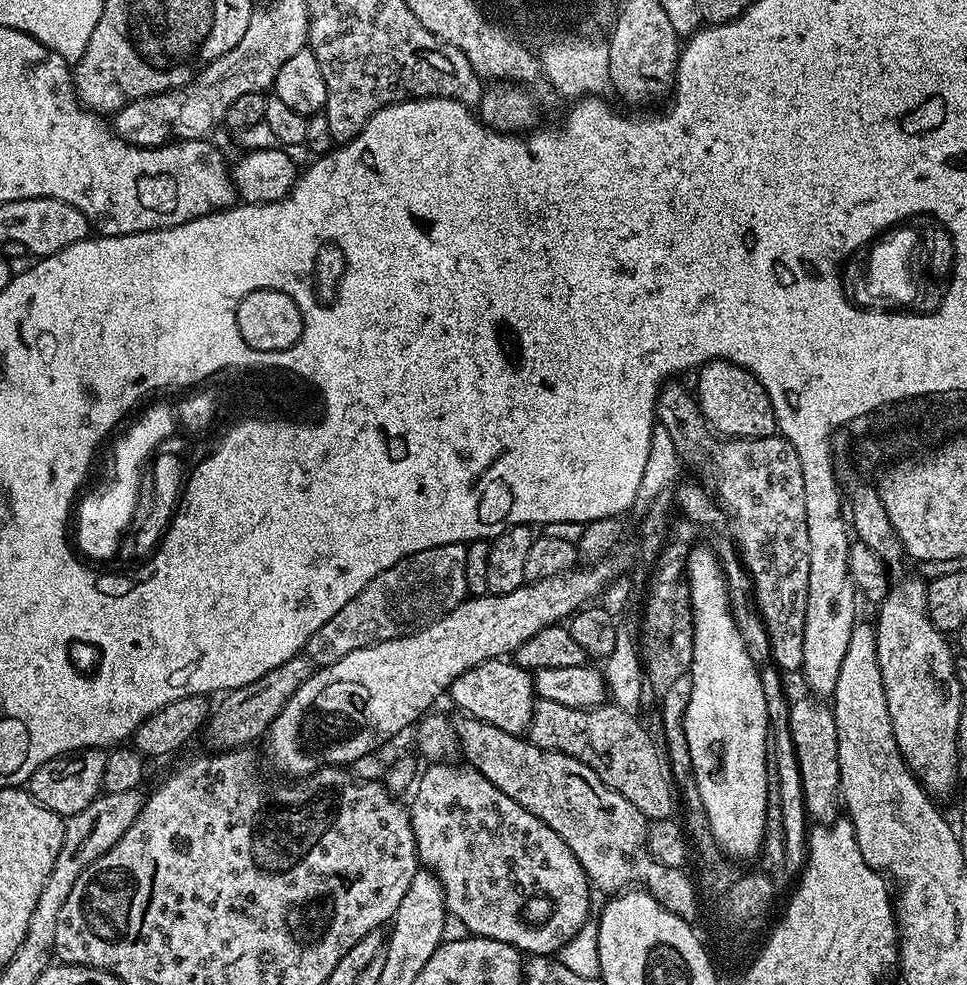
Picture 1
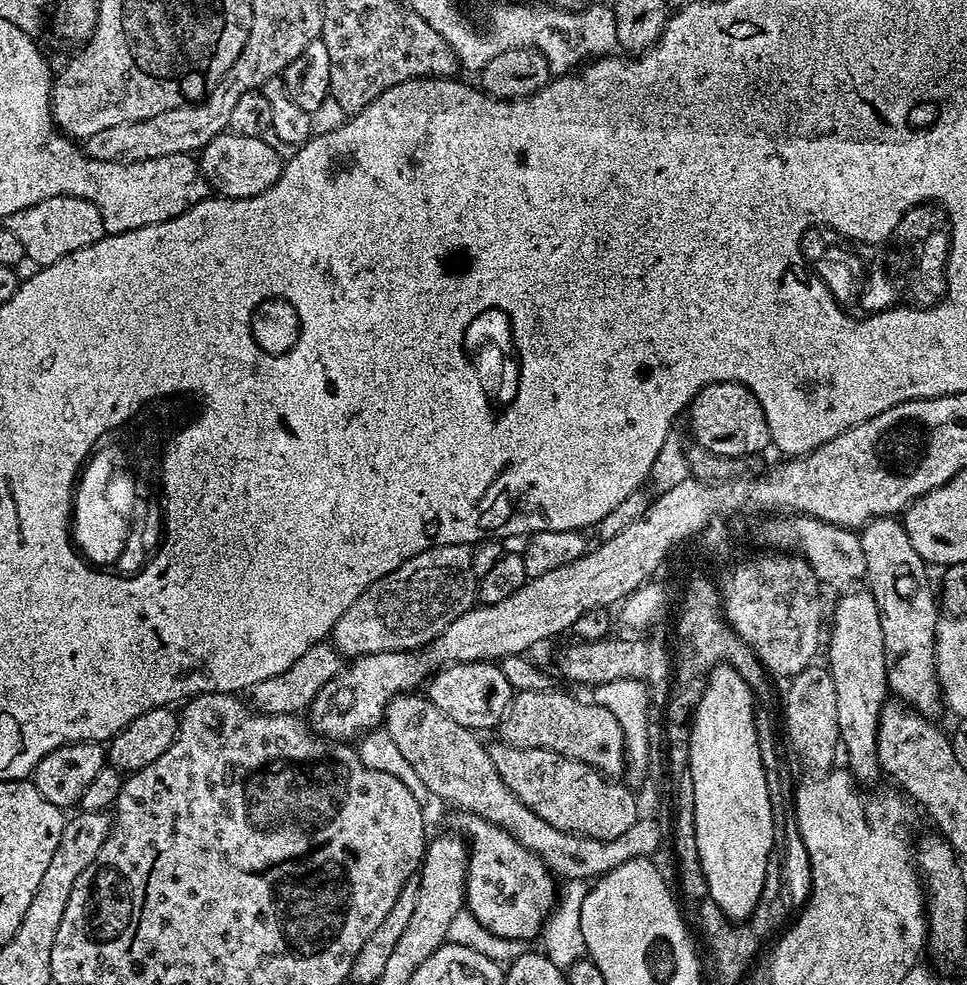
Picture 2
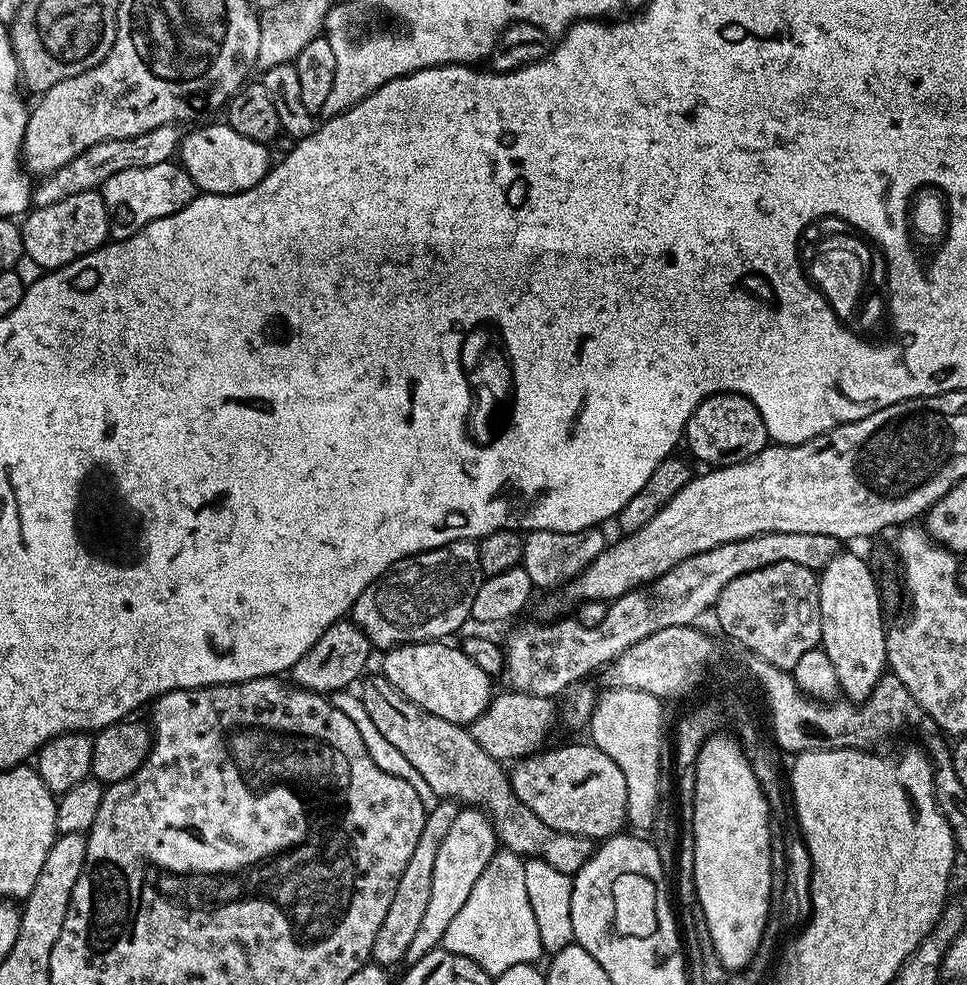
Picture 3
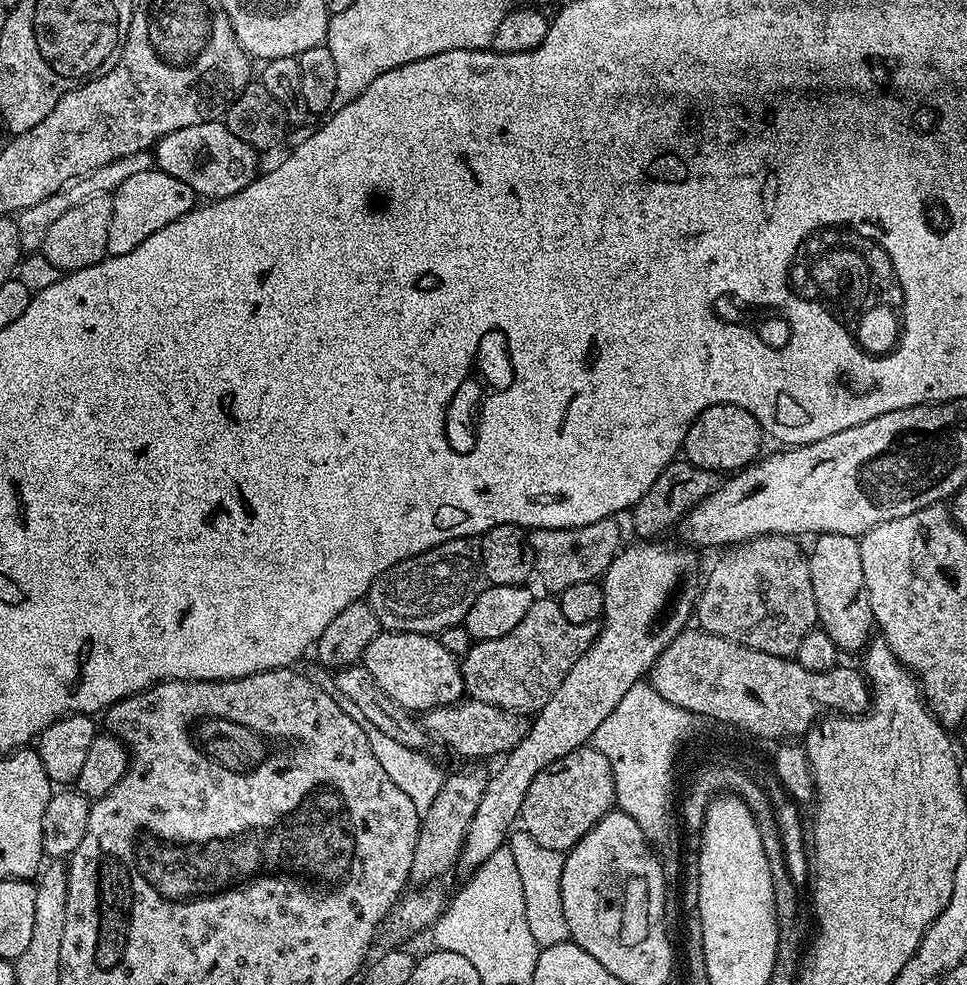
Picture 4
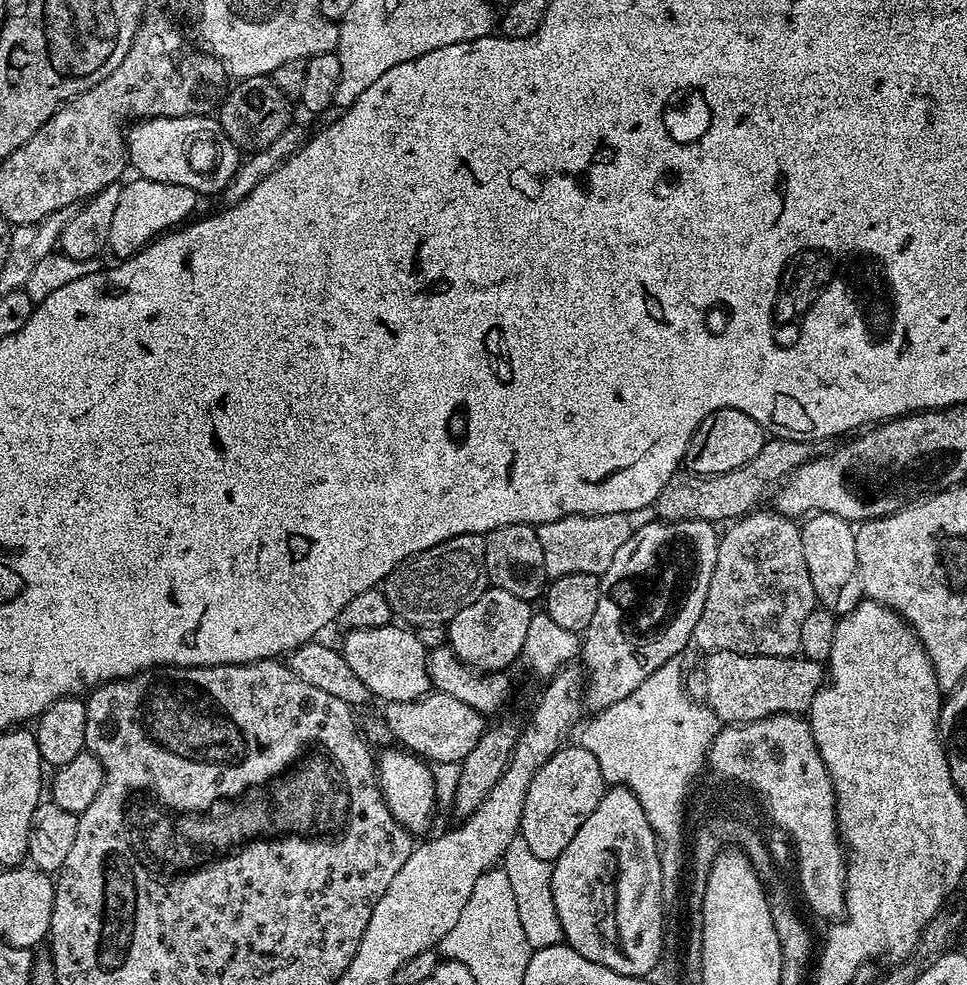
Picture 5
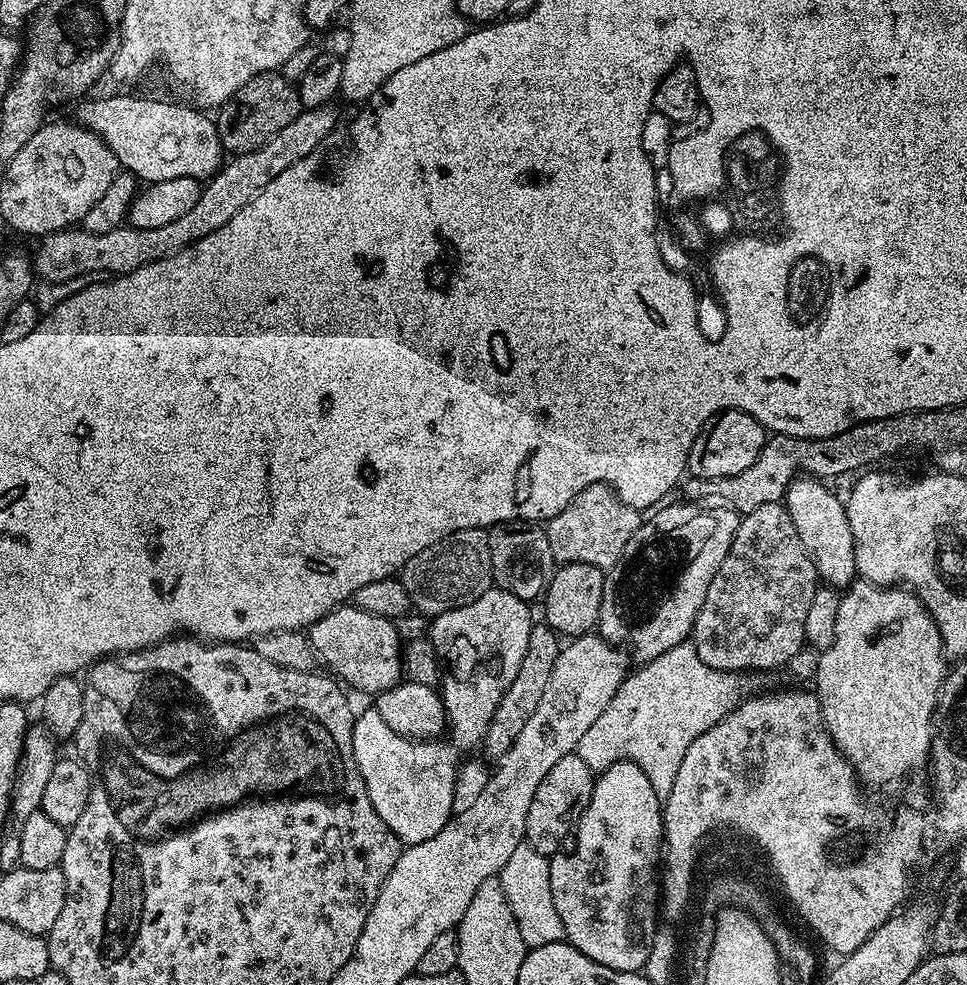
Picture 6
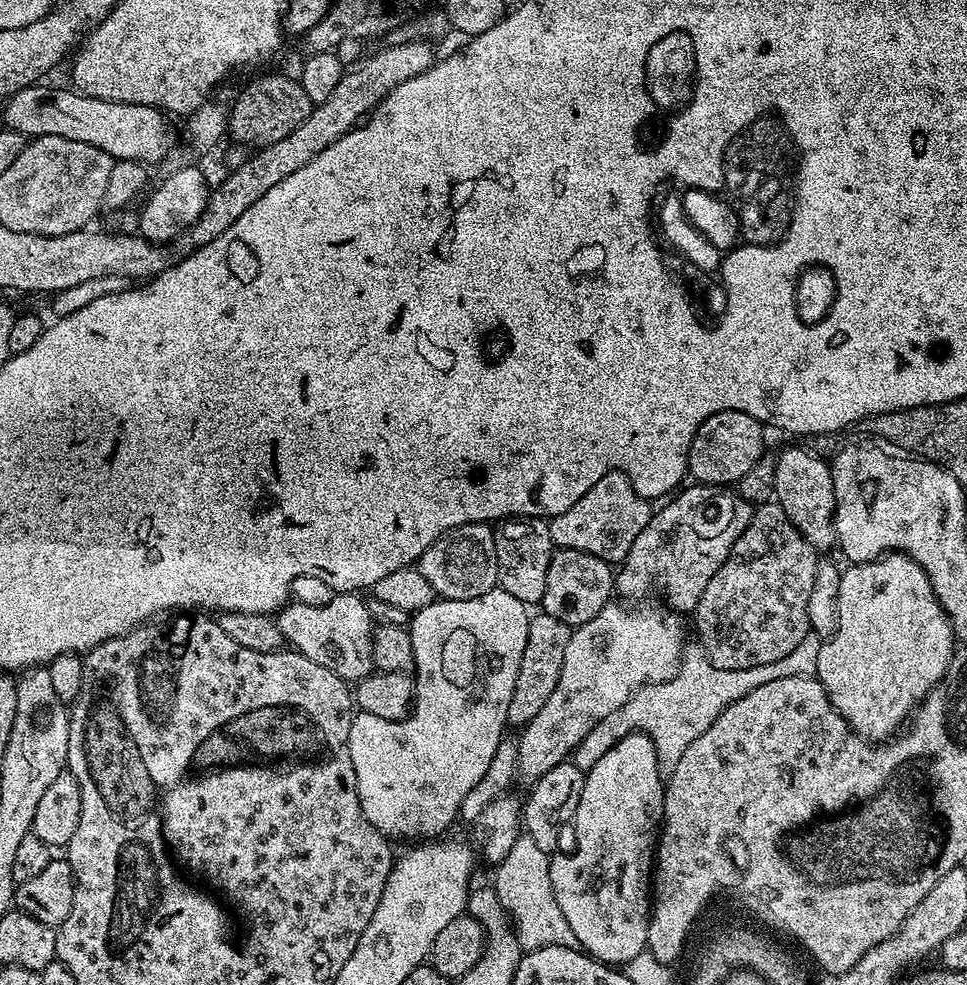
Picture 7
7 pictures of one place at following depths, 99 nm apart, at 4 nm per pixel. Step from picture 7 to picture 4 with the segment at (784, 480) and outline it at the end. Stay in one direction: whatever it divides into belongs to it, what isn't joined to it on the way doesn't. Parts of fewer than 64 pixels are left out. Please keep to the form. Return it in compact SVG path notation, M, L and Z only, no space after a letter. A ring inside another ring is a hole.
M825 532L815 537L816 545L808 556L810 582L814 586L816 619L819 627L840 649L841 653L859 653L869 643L874 632L874 621L866 586L862 578L860 541L855 536Z

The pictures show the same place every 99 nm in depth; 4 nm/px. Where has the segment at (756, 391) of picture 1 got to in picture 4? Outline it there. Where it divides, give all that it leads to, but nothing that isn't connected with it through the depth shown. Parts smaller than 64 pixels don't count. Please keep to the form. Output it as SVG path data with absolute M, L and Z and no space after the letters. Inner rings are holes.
M715 404L698 414L686 434L682 452L688 463L694 466L717 474L732 474L747 468L761 455L764 440L766 433L750 410L733 404Z

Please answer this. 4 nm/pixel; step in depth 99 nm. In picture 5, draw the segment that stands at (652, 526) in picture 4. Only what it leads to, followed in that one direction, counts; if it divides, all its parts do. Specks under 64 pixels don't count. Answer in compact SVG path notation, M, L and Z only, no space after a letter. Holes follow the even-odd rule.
M772 438L762 446L762 450L758 450L758 454L749 464L738 470L730 470L717 476L700 476L697 472L687 470L675 472L670 482L662 486L662 494L658 494L654 505L655 515L661 520L735 522L741 516L747 516L753 511L759 505L756 503L768 491L771 493L777 485L787 481L792 472L801 468L807 460L811 460L814 456L827 456L833 448L831 439L809 443L806 440Z

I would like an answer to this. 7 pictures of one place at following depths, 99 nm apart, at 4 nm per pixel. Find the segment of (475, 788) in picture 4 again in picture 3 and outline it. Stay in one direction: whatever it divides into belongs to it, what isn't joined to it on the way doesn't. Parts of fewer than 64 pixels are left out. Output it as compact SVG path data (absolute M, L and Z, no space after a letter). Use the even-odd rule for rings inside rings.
M441 799L427 809L422 826L422 835L414 846L414 854L410 854L410 862L406 862L406 870L402 870L402 878L398 878L398 890L394 890L394 902L390 902L390 910L386 910L386 918L382 918L382 926L374 938L371 963L382 968L395 969L401 959L407 957L410 942L414 942L414 934L426 911L430 898L431 880L434 878L434 862L438 855L438 846L442 846L442 838L446 838L450 825L454 822L458 808L453 801Z

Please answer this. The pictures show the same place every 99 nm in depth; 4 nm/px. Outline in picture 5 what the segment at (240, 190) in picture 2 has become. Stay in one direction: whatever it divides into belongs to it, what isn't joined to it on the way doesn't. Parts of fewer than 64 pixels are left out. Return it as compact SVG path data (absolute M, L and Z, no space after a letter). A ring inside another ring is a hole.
M211 115L207 116L167 116L166 118L150 118L149 120L142 120L133 123L127 129L126 139L128 142L128 162L134 169L136 167L135 175L145 180L153 180L154 182L170 182L174 186L190 186L198 194L204 192L216 192L216 194L223 193L224 187L234 178L234 174L240 169L242 163L241 149L236 147L234 142L230 142L230 138L222 130L219 119L213 118Z

